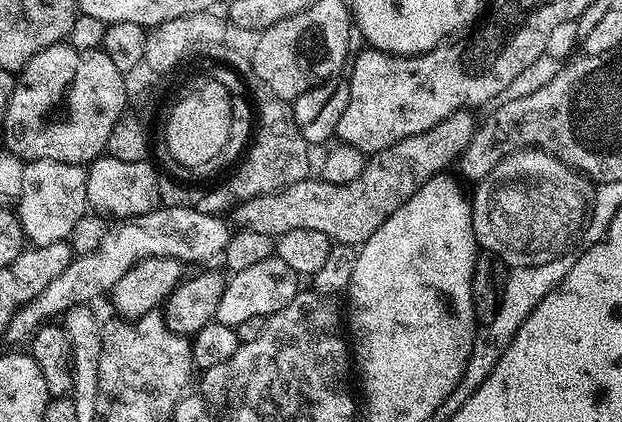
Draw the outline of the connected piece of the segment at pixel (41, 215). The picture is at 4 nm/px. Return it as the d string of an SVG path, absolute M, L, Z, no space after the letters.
M59 160L25 162L22 168L22 192L16 207L21 227L32 245L46 246L64 242L87 212L87 170L84 165Z

